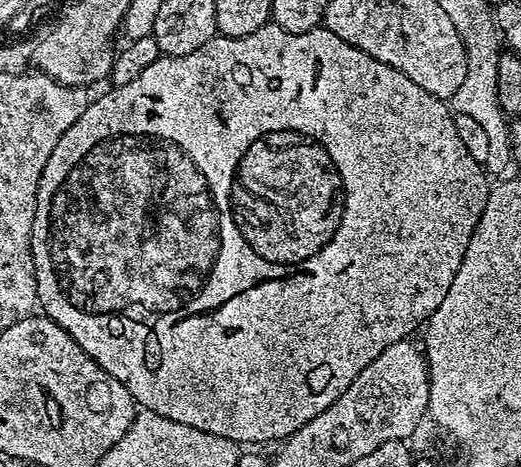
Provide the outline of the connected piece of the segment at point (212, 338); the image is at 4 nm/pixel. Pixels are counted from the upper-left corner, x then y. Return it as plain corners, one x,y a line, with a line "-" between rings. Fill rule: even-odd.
266,23
266,25
264,25
264,26
263,26
263,27
259,27
259,31
255,31
255,32
254,32
254,33
252,33
252,34
251,34
251,35
243,35
243,36
242,36
242,37
223,37
223,36
220,36
220,35
218,35
218,36
216,36
216,37
214,37
214,38
213,38
213,40
211,40
211,41
208,41
208,42
207,42
207,43
206,43
206,44
205,44
205,45
204,45
204,46
203,46
203,47
199,47
199,48
198,48
198,49
196,49
196,50
195,50
195,51
191,51
191,55
183,55
183,56
182,56
182,57
167,57
167,56
164,56
164,55
162,55
162,56
160,56
160,57
158,57
158,58
157,58
157,61
156,61
156,62
155,62
155,63
151,63
151,67
147,67
147,71
143,71
143,75
135,75
135,79
131,79
131,83
127,83
127,84
126,84
126,85
118,85
118,86
116,86
116,87
113,87
113,88
110,88
110,90
111,90
111,91
110,91
110,93
105,93
105,94
103,94
103,95
102,95
102,97
101,97
101,98
99,98
99,99
98,99
98,101
97,101
97,98
96,98
96,99
93,99
93,100
90,100
90,102
89,102
89,105
88,105
88,107
86,107
86,109
85,109
85,110
84,110
84,111
83,111
83,115
79,115
79,119
78,119
78,120
77,120
77,121
76,121
76,122
75,122
75,123
71,123
71,127
67,127
67,131
66,131
66,132
65,132
65,134
64,134
64,135
63,135
63,139
59,139
59,143
55,143
55,151
51,151
51,159
47,159
47,167
43,167
43,175
42,175
42,176
41,176
41,178
40,178
40,179
39,179
39,191
38,191
38,192
37,192
37,206
36,206
36,207
35,207
35,219
34,219
34,220
33,220
33,234
32,234
32,235
31,235
31,251
32,251
32,252
33,252
33,262
34,262
34,263
35,263
35,275
36,275
36,276
37,276
37,300
38,300
38,302
39,302
39,305
40,305
40,308
41,308
41,309
42,309
42,310
43,310
43,313
44,313
44,316
46,316
46,317
50,317
50,318
51,318
51,320
53,320
53,322
55,322
55,324
56,324
56,325
58,325
58,326
59,326
59,327
63,327
63,328
64,328
64,329
66,329
66,331
67,331
67,332
69,332
69,334
70,334
70,335
71,335
71,339
75,339
75,343
79,343
79,347
83,347
83,351
87,351
87,355
88,355
88,356
89,356
89,357
90,357
90,358
91,358
91,359
95,359
95,360
96,360
96,361
97,361
97,362
98,362
98,363
99,363
99,367
103,367
103,371
107,371
107,372
108,372
108,373
110,373
110,374
111,374
111,375
112,375
112,377
114,377
114,378
115,378
115,379
119,379
119,383
123,383
123,387
127,387
127,391
128,391
128,392
129,392
129,393
130,393
130,394
131,394
131,395
132,395
132,397
133,397
133,400
134,400
134,402
136,402
136,404
137,404
137,405
138,405
138,406
140,406
140,408
141,408
141,409
150,409
150,410
151,410
151,411
155,411
155,412
156,412
156,413
158,413
158,414
159,414
159,415
163,415
163,416
164,416
164,417
166,417
166,418
167,418
167,419
175,419
175,423
187,423
187,424
188,424
188,425
190,425
190,426
191,426
191,427
195,427
195,428
196,428
196,429
198,429
198,430
199,430
199,431
207,431
207,432
208,432
208,433
210,433
210,434
211,434
211,435
223,435
223,439
231,439
231,440
232,440
232,441
235,441
235,442
238,442
238,443
246,443
246,442
245,442
245,441
277,441
277,442
276,442
276,443
281,443
281,442
284,442
284,440
285,440
285,438
286,438
286,437
290,437
290,435
291,435
291,434
292,434
292,433
294,433
294,432
295,432
295,431
299,431
299,427
303,427
303,426
304,426
304,425
306,425
306,424
307,424
307,423
308,423
308,421
310,421
310,420
311,420
311,419
313,419
313,418
314,418
314,417
315,417
315,415
319,415
319,414
320,414
320,413
322,413
322,411
324,411
324,410
325,410
325,409
326,409
326,408
327,408
327,407
331,407
331,403
335,403
335,399
339,399
339,395
340,395
340,394
341,394
341,393
342,393
342,391
343,391
343,390
344,390
344,389
346,389
346,387
348,387
348,385
349,385
349,384
350,384
350,383
351,383
351,382
352,382
352,381
353,381
353,380
354,380
354,379
355,379
355,375
359,375
359,371
363,371
363,367
367,367
367,363
371,363
371,361
372,361
372,360
373,360
373,359
375,359
375,357
376,357
376,356
377,356
377,355
379,355
379,353
380,353
380,352
381,352
381,351
383,351
383,349
384,349
384,348
385,348
385,347
387,347
387,346
388,346
388,345
389,345
389,344
393,344
393,343
395,343
395,342
396,342
396,341
403,341
403,340
406,340
406,338
408,338
408,337
409,337
409,336
410,336
410,334
409,334
409,332
411,332
411,331
412,331
412,329
413,329
413,328
415,328
415,327
416,327
416,325
417,325
417,324
418,324
418,325
417,325
417,328
418,328
418,326
420,326
420,325
421,325
421,324
422,324
422,322
424,322
424,321
425,321
425,320
426,320
426,319
428,319
428,317
430,317
430,315
432,315
432,314
433,314
433,312
434,312
434,311
435,311
435,307
439,307
439,303
443,303
443,295
447,295
447,287
451,287
451,279
452,279
452,278
453,278
453,276
454,276
454,275
455,275
455,271
457,271
457,270
458,270
458,269
459,269
459,263
460,263
460,262
461,262
461,260
462,260
462,259
463,259
463,255
464,255
464,254
465,254
465,251
466,251
466,249
467,249
467,243
468,243
468,242
469,242
469,240
470,240
470,239
471,239
471,235
472,235
472,234
473,234
473,232
474,232
474,231
475,231
475,227
476,227
476,226
477,226
477,224
478,224
478,223
479,223
479,219
480,219
480,218
481,218
481,216
482,216
482,215
483,215
483,207
484,207
484,206
485,206
485,200
486,200
486,199
488,199
488,197
489,197
489,191
490,191
490,188
491,188
491,185
490,185
490,182
488,182
488,183
487,183
487,182
485,182
485,176
487,176
487,173
486,173
486,170
485,170
485,169
484,169
484,168
483,168
483,165
482,165
482,162
480,162
480,161
476,161
476,160
475,160
475,159
471,159
471,151
467,151
467,147
463,147
463,143
462,143
462,142
461,142
461,140
459,140
459,134
458,134
458,133
457,133
457,132
456,132
456,131
455,131
455,123
454,123
454,122
453,122
453,113
452,113
452,112
451,112
451,109
450,109
450,106
449,106
449,105
448,105
448,104
446,104
446,102
445,102
445,101
444,101
444,100
442,100
442,98
440,98
440,97
436,97
436,96
435,96
435,95
431,95
431,94
430,94
430,93
428,93
428,92
427,92
427,91
423,91
423,87
419,87
419,83
411,83
411,79
407,79
407,75
403,75
403,74
402,74
402,73
401,73
401,72
400,72
400,71
399,71
399,70
397,70
397,69
396,69
396,68
395,68
395,67
391,67
391,66
390,66
390,65
388,65
388,64
387,64
387,63
379,63
379,59
375,59
375,58
374,58
374,57
372,57
372,56
371,56
371,55
367,55
367,54
366,54
366,53
365,53
365,52
364,52
364,51
362,51
362,50
361,50
361,49
356,49
356,48
355,48
355,47
354,47
354,46
353,46
353,45
352,45
352,44
351,44
351,43
347,43
347,42
346,42
346,41
344,41
344,40
343,40
343,39
339,39
339,35
335,35
335,34
334,34
334,33
332,33
332,31
330,31
330,29
327,29
327,28
324,28
324,27
314,27
314,28
312,28
312,29
305,29
305,30
303,30
303,32
302,32
302,33
289,33
289,32
287,32
287,31
286,31
286,29
281,29
281,28
279,28
279,27
278,27
278,26
277,26
277,25
275,25
275,24
272,24
272,23

